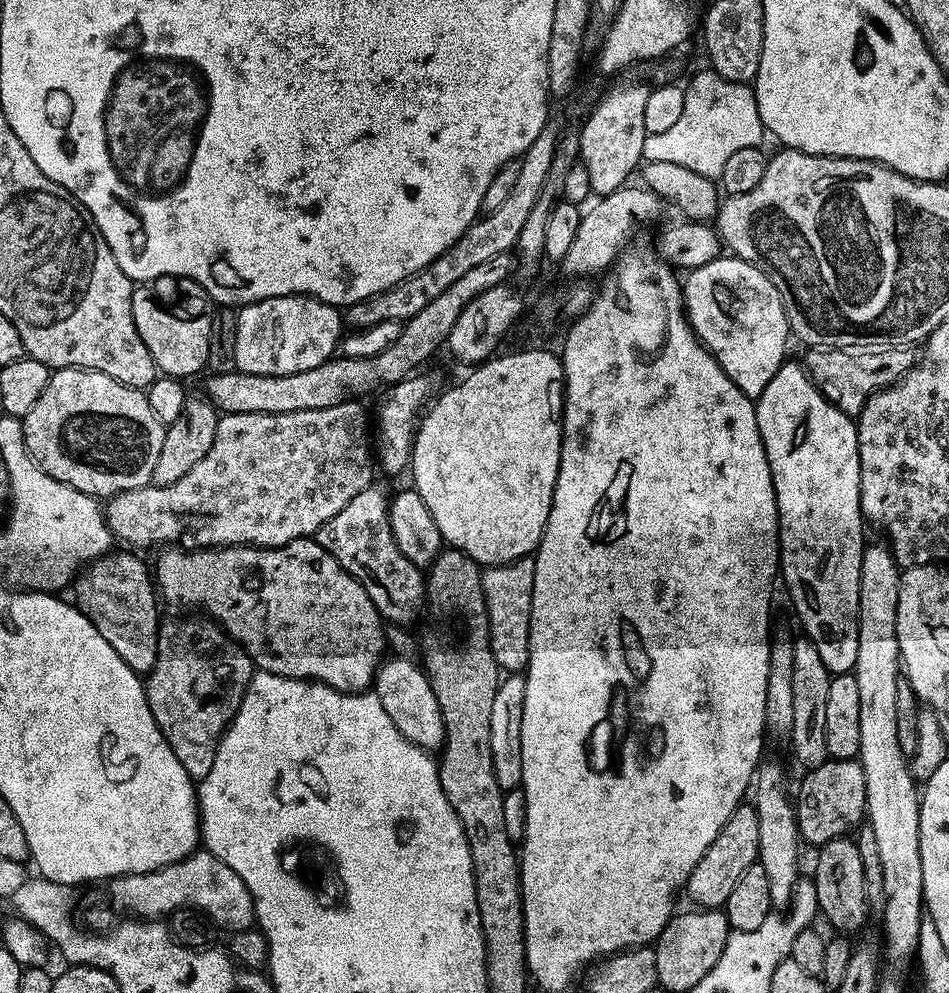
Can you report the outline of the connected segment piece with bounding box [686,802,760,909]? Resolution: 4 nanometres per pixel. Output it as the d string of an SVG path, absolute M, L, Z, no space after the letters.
M741 802L734 810L734 814L722 826L718 838L710 842L706 854L698 858L698 866L690 874L686 885L686 896L693 900L693 905L702 908L723 909L724 904L734 891L738 878L746 874L746 870L757 863L760 851L758 850L758 814L751 803Z

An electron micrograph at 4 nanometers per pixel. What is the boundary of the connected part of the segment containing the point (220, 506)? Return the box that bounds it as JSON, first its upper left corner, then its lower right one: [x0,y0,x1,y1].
[104,398,374,550]

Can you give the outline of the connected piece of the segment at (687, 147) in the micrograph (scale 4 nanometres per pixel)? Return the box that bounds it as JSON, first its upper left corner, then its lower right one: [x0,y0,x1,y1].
[644,70,766,178]

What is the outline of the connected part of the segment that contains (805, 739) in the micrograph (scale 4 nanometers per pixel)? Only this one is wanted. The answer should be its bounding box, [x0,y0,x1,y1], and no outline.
[790,638,833,770]

